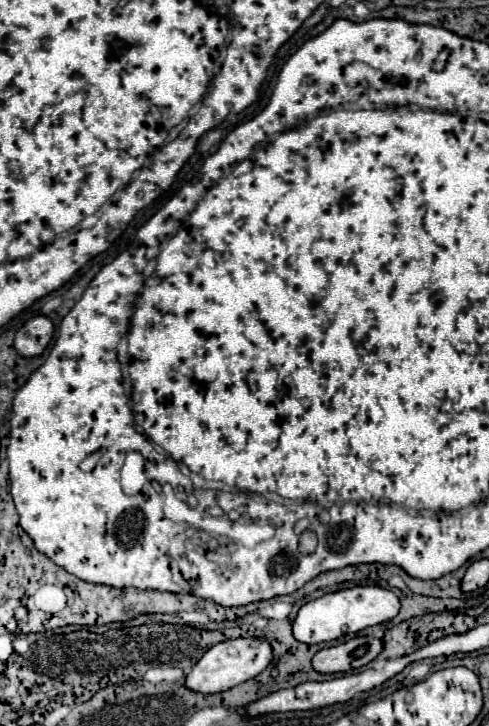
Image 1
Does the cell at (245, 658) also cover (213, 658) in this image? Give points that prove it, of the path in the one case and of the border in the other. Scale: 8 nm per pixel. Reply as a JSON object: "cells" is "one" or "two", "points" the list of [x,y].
{"cells":"one","points":[[223,658]]}

